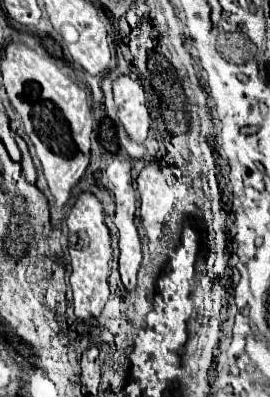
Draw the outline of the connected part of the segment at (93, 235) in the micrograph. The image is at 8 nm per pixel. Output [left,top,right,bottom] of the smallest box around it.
[67,193,113,319]

